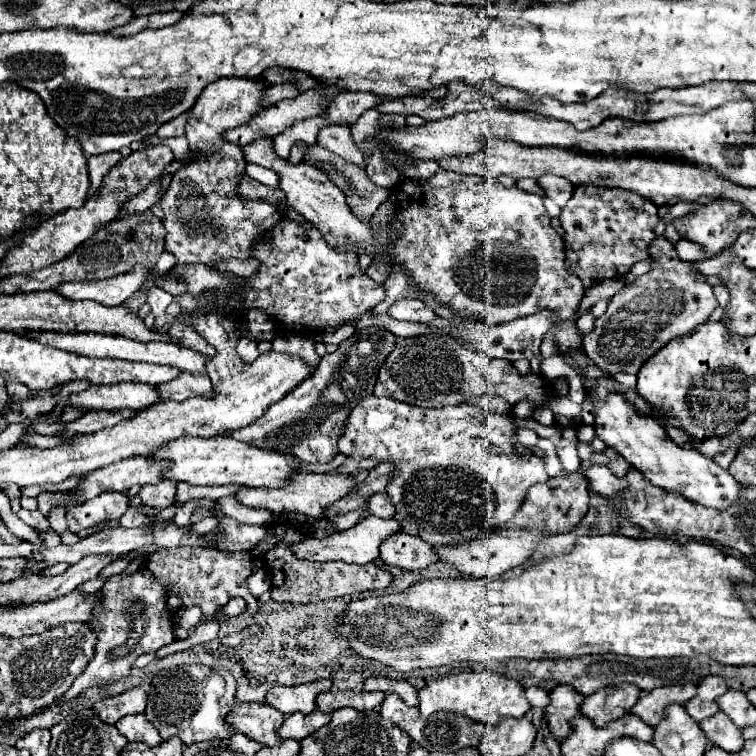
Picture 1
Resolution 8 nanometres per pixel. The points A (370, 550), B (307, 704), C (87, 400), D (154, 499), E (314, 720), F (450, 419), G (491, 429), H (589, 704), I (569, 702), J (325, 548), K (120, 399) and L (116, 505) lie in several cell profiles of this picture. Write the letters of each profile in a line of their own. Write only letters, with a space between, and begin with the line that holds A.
A J
B
C K
D
E
F G
H
I
L

